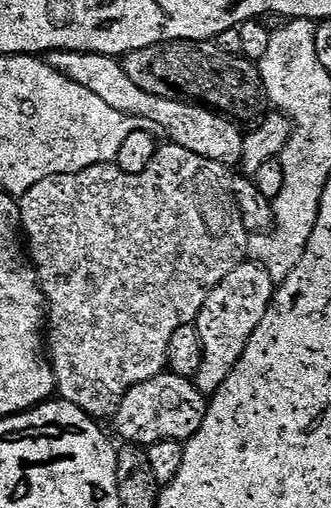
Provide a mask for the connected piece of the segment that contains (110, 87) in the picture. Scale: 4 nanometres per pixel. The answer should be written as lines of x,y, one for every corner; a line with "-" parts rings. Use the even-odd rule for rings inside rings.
60,49
48,54
47,60
55,71
59,71
64,77
71,79
71,83
79,83
79,87
87,87
87,91
92,91
94,95
99,95
99,99
103,99
103,103
107,103
107,107
115,107
115,111
119,111
123,115
136,117
138,122
145,123
145,121
150,121
151,124
158,125
169,136
166,138
171,139
172,144
182,145
187,147
189,151
195,151
197,155
203,155
207,159
213,159
230,167
236,166
236,161
238,164
244,158
246,134
241,134
237,130
240,128
230,121
228,117
220,117
218,113
213,113
211,110
204,109
198,105
188,105
175,99
159,99
159,95
151,95
147,91
142,91
139,87
135,87
135,83
131,83
131,79
127,79
122,62
116,57

